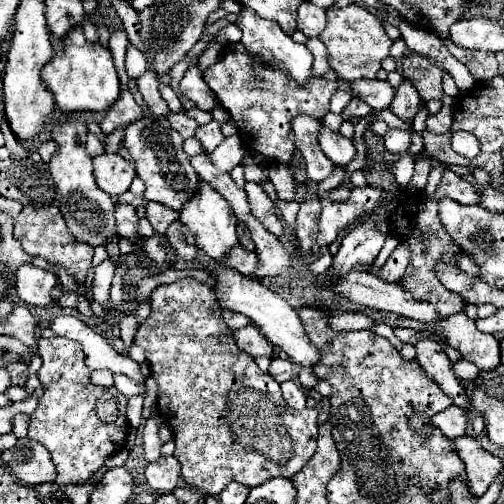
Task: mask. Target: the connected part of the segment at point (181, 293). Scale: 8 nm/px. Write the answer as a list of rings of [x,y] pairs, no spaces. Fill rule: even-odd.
[[[183,278],[183,280],[177,280],[173,284],[163,284],[159,288],[153,290],[151,294],[151,316],[139,326],[137,334],[135,334],[135,344],[139,348],[143,348],[145,356],[147,356],[147,362],[149,362],[149,368],[151,368],[151,376],[157,380],[157,408],[163,416],[163,420],[167,420],[171,432],[173,432],[173,440],[175,440],[175,458],[179,460],[181,464],[181,476],[187,484],[191,484],[193,488],[197,490],[203,490],[211,496],[219,496],[221,490],[233,480],[233,482],[239,482],[247,488],[253,488],[253,486],[259,486],[263,484],[265,480],[269,478],[277,478],[277,476],[283,476],[283,478],[291,478],[295,476],[297,470],[303,468],[303,464],[313,456],[315,448],[317,448],[317,410],[315,408],[303,408],[303,410],[295,410],[289,408],[282,397],[280,384],[273,380],[273,376],[265,374],[259,370],[259,366],[253,362],[253,358],[249,354],[243,354],[235,340],[233,340],[233,332],[229,330],[229,326],[223,322],[221,318],[221,310],[213,310],[207,306],[207,302],[217,302],[215,298],[215,292],[193,280],[193,278]]]

